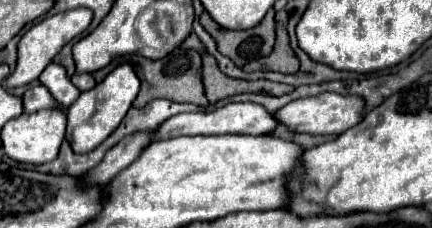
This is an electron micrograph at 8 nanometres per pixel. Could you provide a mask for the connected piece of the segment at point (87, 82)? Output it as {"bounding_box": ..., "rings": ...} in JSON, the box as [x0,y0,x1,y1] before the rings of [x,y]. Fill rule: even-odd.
{"bounding_box":[70,73,96,91],"rings":[[[90,73],[88,75],[72,75],[70,81],[74,81],[74,85],[78,85],[80,91],[88,91],[88,89],[92,89],[96,85],[96,81],[92,79]]]}

